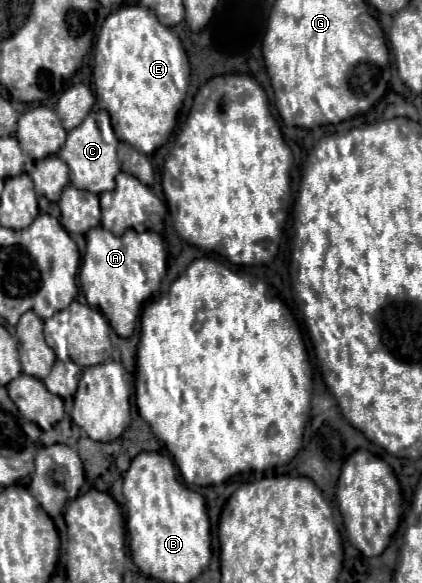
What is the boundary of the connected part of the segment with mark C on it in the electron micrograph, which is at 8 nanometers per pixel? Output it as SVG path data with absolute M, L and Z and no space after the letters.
M104 109L92 111L80 126L76 126L76 130L68 132L66 144L58 152L58 158L62 158L70 168L70 184L94 194L112 190L116 186L114 178L120 172L118 162L120 142L122 141L116 138L108 112Z

